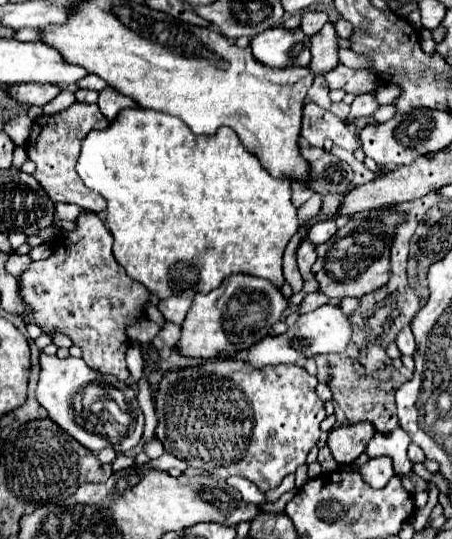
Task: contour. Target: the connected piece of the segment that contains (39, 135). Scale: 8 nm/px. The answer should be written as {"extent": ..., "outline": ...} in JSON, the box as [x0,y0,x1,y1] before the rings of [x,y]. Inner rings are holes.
{"extent":[27,103,109,213],"outline":[[[73,103],[71,107],[67,107],[65,111],[61,111],[57,115],[41,115],[33,121],[33,129],[31,129],[31,135],[27,141],[27,155],[37,165],[37,171],[33,173],[33,177],[41,183],[41,187],[49,195],[49,199],[53,199],[55,203],[59,203],[59,201],[73,203],[91,213],[105,211],[105,207],[107,207],[105,199],[100,194],[87,189],[75,171],[75,163],[77,163],[79,147],[81,147],[81,141],[85,139],[85,135],[93,129],[105,129],[107,125],[109,125],[109,121],[101,113],[101,109],[97,105],[89,105],[89,103]]]}

